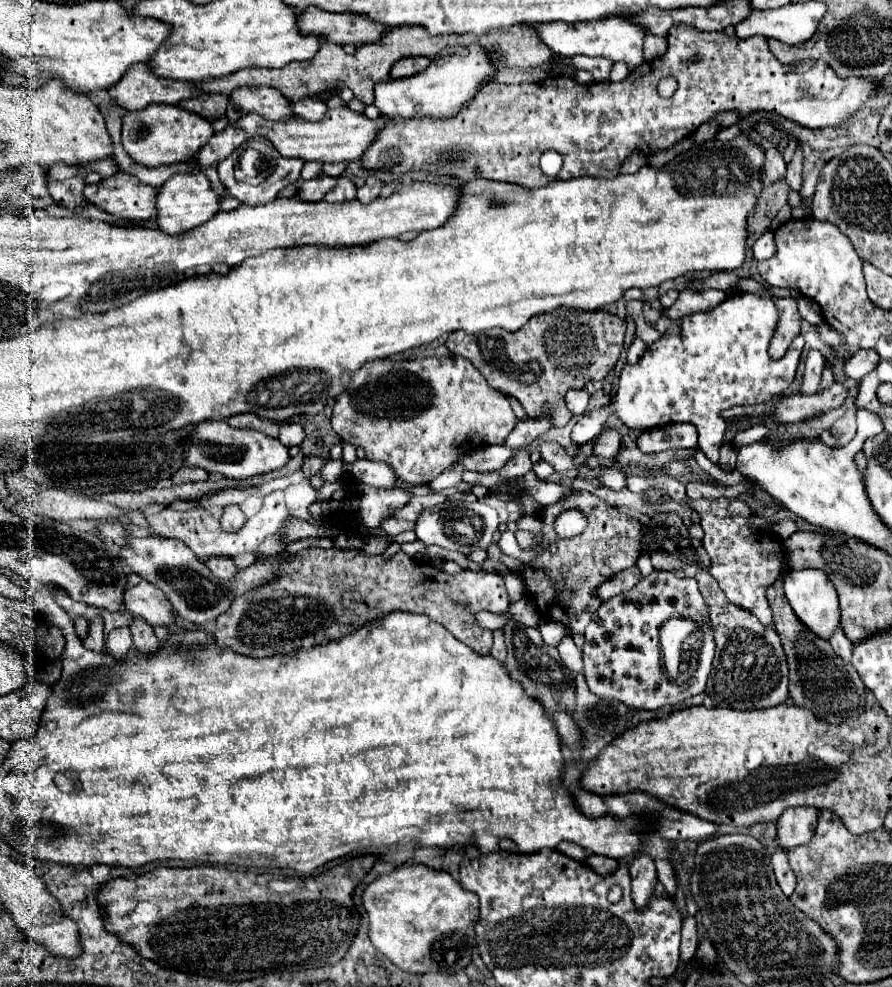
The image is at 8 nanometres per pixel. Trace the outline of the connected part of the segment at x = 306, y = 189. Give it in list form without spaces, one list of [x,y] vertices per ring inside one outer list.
[[[316,176],[308,182],[300,182],[298,184],[298,200],[310,200],[310,202],[318,202],[324,198],[324,194],[334,188],[334,182],[336,178],[330,178],[330,176]]]

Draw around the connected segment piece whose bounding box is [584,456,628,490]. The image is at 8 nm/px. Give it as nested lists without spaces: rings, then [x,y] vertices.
[[[590,456],[590,458],[584,462],[584,466],[596,474],[596,478],[602,482],[604,488],[610,488],[610,490],[622,490],[622,488],[626,488],[628,472],[624,472],[622,468],[608,466],[608,464],[606,464],[602,458],[598,458],[598,456]]]

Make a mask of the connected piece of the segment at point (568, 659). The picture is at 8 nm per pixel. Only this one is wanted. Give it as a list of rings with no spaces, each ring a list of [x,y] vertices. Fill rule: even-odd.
[[[566,636],[558,644],[558,652],[560,652],[562,662],[566,664],[566,668],[570,668],[572,672],[582,672],[582,668],[584,668],[584,664],[582,664],[582,650],[576,648],[576,644],[572,642],[572,636]]]

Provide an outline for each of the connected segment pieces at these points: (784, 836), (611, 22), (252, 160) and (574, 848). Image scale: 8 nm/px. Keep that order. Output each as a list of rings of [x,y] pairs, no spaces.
[[[788,808],[776,822],[778,846],[784,850],[808,844],[816,830],[816,808]]]
[[[608,16],[606,20],[588,20],[588,22],[574,22],[574,24],[566,24],[566,22],[550,22],[550,24],[532,24],[530,28],[534,28],[538,32],[538,36],[542,36],[542,42],[560,56],[576,56],[576,54],[584,54],[584,56],[604,56],[610,58],[612,62],[624,60],[630,68],[636,68],[638,64],[642,64],[642,42],[644,42],[644,30],[620,16]]]
[[[256,136],[254,140],[250,140],[250,142],[242,144],[240,148],[236,148],[216,168],[218,168],[220,180],[228,188],[230,196],[238,198],[242,204],[256,206],[256,204],[268,204],[268,202],[272,202],[282,188],[286,188],[288,184],[298,182],[302,166],[304,166],[302,160],[280,156],[278,150],[272,146],[270,140],[266,140],[262,136]]]
[[[562,842],[562,844],[558,846],[558,850],[560,850],[560,852],[564,852],[566,856],[574,858],[574,860],[586,860],[586,854],[584,854],[582,846],[578,846],[578,844],[570,844],[570,842]]]

